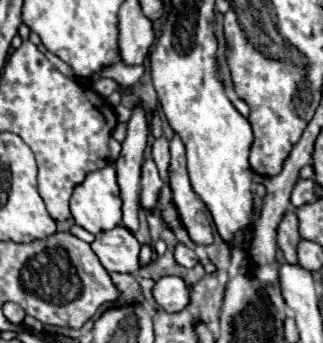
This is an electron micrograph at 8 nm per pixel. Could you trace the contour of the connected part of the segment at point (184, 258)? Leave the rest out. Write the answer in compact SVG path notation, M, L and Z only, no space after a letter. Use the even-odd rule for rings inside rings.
M179 243L177 247L175 247L175 259L177 259L177 263L179 265L183 265L183 267L195 267L197 263L199 263L199 259L197 259L197 255L195 255L195 251L193 249L189 249L187 245L183 245L183 243Z

